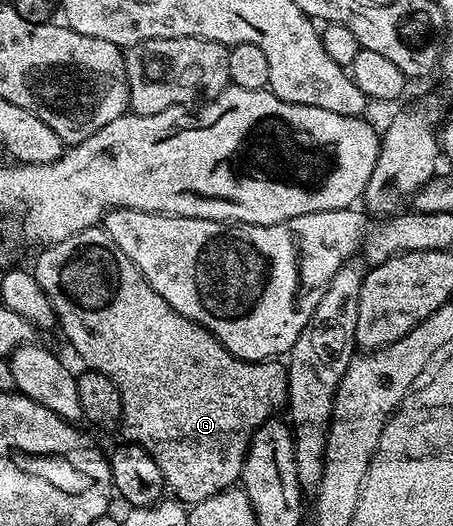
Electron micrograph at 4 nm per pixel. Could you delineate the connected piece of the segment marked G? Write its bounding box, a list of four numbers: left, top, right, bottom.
[34,227,288,506]

